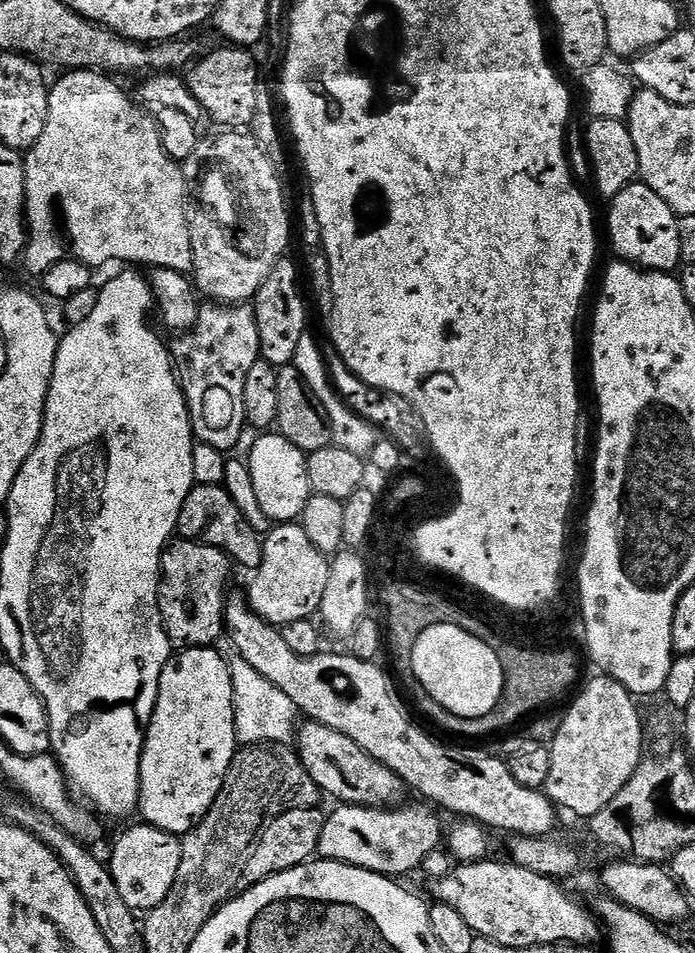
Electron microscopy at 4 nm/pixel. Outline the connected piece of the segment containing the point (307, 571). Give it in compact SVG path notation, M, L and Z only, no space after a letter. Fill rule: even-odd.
M299 522L276 524L267 535L262 540L262 562L254 569L256 577L246 591L248 603L263 620L277 626L315 617L320 611L322 594L326 594L329 557L323 556L314 542L306 538L306 530Z

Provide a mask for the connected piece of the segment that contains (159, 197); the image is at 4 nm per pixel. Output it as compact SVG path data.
M72 70L64 76L55 85L54 83L49 87L48 90L48 113L46 114L46 122L42 126L42 134L38 138L38 142L34 147L27 149L26 155L24 156L24 211L26 213L26 223L28 225L28 242L24 249L22 257L22 264L25 264L30 271L36 272L36 274L42 274L50 266L54 266L59 260L74 259L81 260L83 264L89 266L97 266L96 264L108 264L111 260L129 260L129 265L140 266L136 264L148 263L148 266L152 268L169 268L171 272L182 272L185 274L192 272L192 243L190 242L190 230L188 229L188 212L186 207L184 208L184 200L186 201L186 189L184 186L184 174L181 165L177 161L170 159L166 154L166 150L162 150L162 138L160 137L160 131L156 128L156 121L151 115L147 116L143 112L145 109L141 107L135 99L131 100L118 85L115 84L115 79L109 78L107 75L101 74L96 70Z

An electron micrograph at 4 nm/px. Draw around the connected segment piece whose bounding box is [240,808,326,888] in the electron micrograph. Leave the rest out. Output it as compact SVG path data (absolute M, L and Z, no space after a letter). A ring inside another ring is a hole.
M307 808L286 810L286 814L269 820L244 857L244 867L240 869L240 884L244 888L253 888L255 884L274 874L282 874L286 870L297 868L299 864L309 863L317 855L325 819L325 813L320 808Z

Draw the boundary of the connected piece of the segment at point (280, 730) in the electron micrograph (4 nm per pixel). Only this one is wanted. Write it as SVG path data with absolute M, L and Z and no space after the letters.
M235 650L229 651L226 659L234 686L237 741L244 746L291 745L298 736L298 713L294 702L290 702L290 698L286 698L286 694L282 694L274 682L266 682L266 678L262 678L262 674L258 674L258 670L254 670L254 666L250 666L250 662L246 662L246 658L239 656Z

